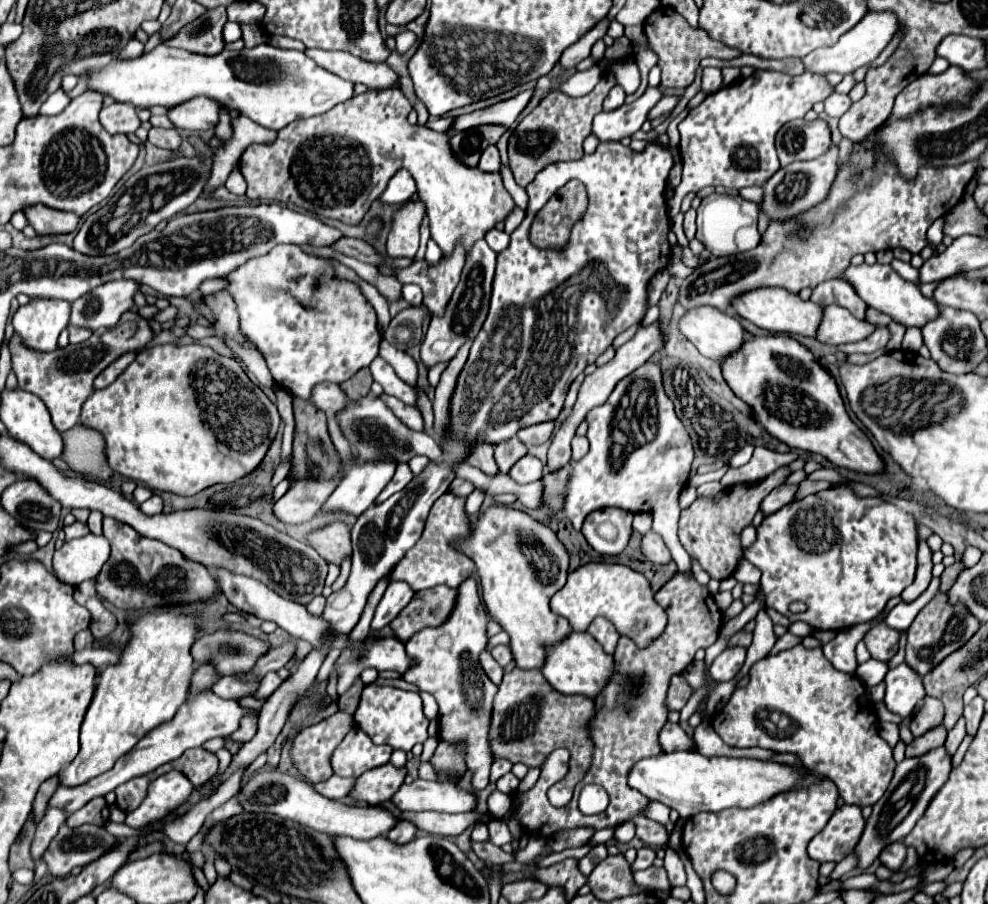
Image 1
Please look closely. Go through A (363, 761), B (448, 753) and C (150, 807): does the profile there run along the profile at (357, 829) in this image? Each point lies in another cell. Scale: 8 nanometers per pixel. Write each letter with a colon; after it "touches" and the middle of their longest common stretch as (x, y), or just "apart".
A: apart
B: apart
C: apart

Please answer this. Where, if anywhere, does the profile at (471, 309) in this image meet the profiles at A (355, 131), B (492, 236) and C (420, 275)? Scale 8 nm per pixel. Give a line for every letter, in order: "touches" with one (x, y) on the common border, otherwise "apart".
A: touches (473, 242)
B: touches (490, 246)
C: touches (454, 287)

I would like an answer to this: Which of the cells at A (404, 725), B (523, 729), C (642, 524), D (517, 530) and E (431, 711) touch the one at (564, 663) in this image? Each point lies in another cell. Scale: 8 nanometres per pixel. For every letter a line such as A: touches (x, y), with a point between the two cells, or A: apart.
A: apart
B: touches (563, 692)
C: apart
D: touches (553, 646)
E: apart

